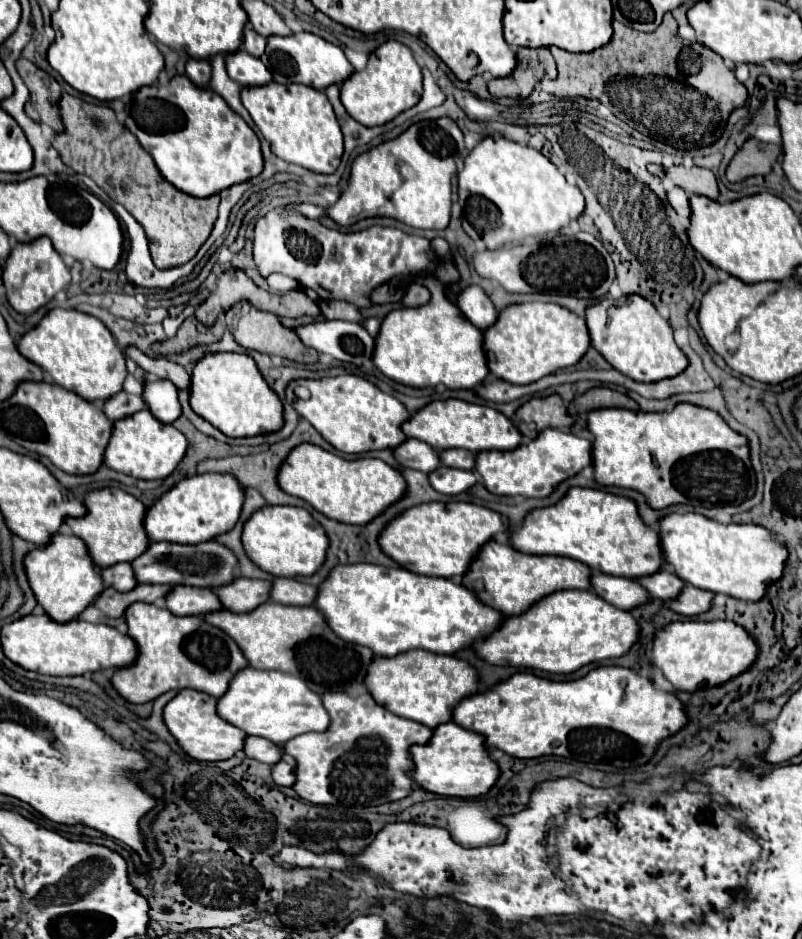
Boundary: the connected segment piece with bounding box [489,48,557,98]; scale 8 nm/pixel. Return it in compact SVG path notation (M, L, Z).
M519 48L517 50L517 68L505 78L489 80L491 96L509 96L509 98L527 98L535 84L541 78L555 78L555 60L547 48Z

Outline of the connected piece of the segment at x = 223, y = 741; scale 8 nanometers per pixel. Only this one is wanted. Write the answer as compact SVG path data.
M179 690L179 694L163 708L163 722L169 734L177 740L181 750L195 760L225 760L243 748L243 738L247 734L233 724L221 720L215 712L215 704L217 700L213 696L201 694L197 690Z

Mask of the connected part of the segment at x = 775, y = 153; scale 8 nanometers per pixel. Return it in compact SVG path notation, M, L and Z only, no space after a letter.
M749 138L733 156L733 160L727 166L727 180L729 182L741 182L747 176L755 174L769 174L771 164L779 158L781 146L779 144L767 144L757 138Z

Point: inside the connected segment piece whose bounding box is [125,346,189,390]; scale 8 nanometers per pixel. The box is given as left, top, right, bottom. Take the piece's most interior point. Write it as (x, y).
(161, 367)

